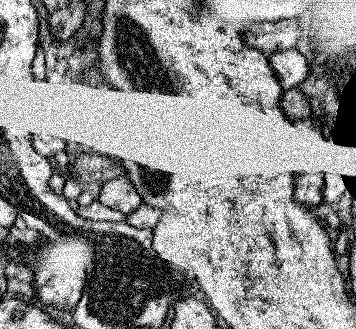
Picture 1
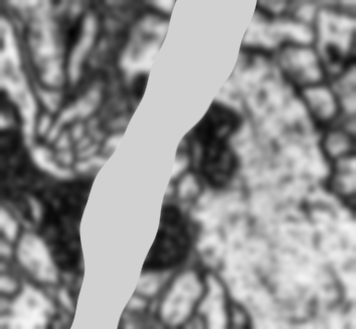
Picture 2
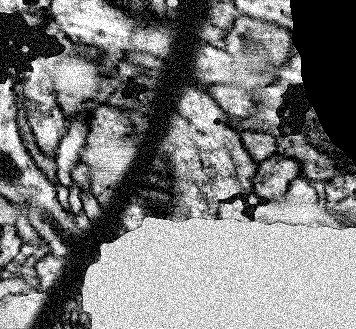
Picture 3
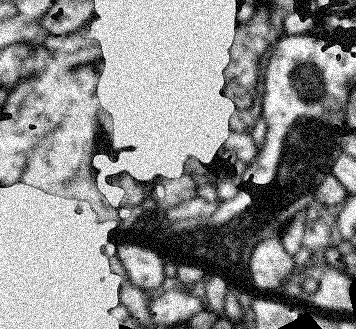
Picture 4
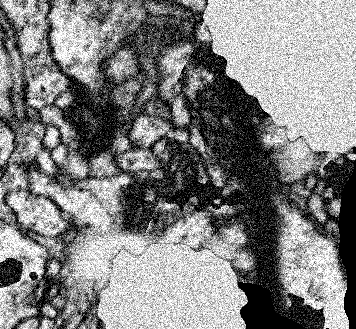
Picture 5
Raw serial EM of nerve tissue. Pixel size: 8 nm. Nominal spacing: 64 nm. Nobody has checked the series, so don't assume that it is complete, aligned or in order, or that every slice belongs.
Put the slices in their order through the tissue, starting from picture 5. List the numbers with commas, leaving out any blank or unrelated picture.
5, 3, 2, 4, 1

